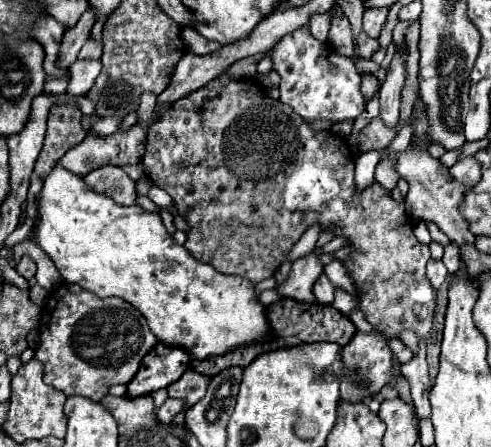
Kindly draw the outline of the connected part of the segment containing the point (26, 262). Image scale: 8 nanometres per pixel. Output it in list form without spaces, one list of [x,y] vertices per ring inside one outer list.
[[[23,257],[19,263],[17,263],[17,273],[25,279],[31,279],[35,275],[35,261],[31,257]]]

